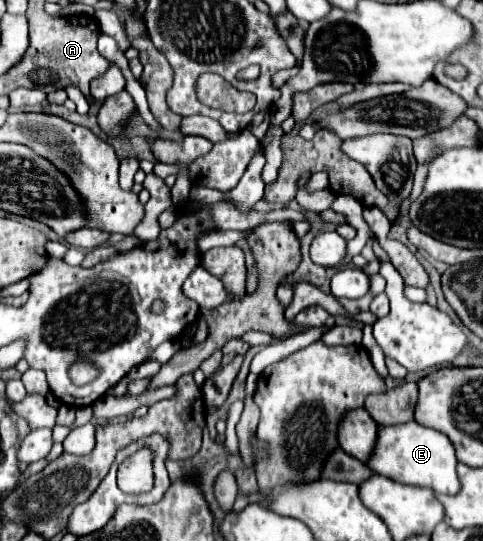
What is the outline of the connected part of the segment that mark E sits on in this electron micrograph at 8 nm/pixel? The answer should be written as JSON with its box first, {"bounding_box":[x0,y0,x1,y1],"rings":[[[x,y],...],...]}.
{"bounding_box":[368,421,460,495],"rings":[[[416,421],[398,423],[398,425],[378,425],[376,445],[368,457],[368,467],[384,477],[390,477],[398,483],[410,483],[428,487],[438,493],[456,495],[460,491],[460,481],[456,477],[456,451],[448,437],[440,431],[424,427]]]}

